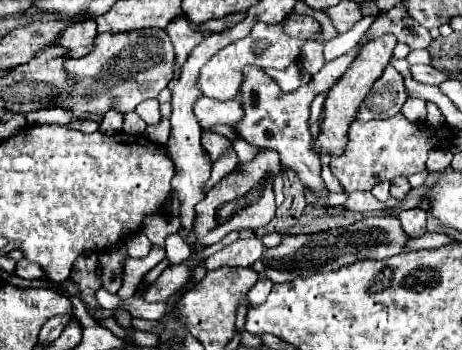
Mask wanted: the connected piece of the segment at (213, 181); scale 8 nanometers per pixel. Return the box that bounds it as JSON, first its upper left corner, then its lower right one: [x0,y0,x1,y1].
[203,151,239,193]

